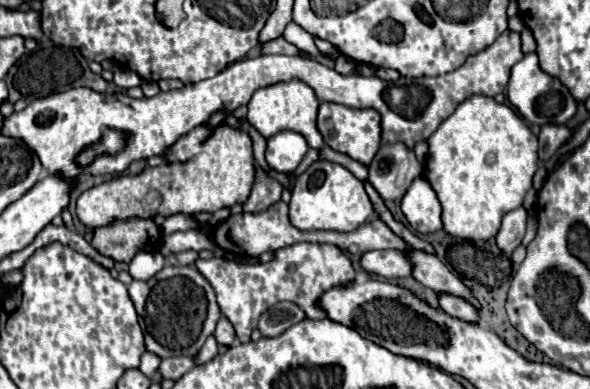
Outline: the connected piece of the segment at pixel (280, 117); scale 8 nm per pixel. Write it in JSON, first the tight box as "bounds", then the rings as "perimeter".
{"bounds":[246,80,324,148],"perimeter":[[[290,80],[290,82],[280,82],[280,84],[274,84],[274,86],[266,86],[266,88],[260,88],[252,94],[250,102],[248,102],[248,116],[246,120],[264,136],[264,138],[270,138],[282,130],[294,130],[298,134],[302,134],[310,148],[322,148],[324,146],[324,140],[322,140],[322,134],[318,132],[316,128],[316,112],[318,112],[318,98],[314,94],[314,90],[300,82],[300,80]]]}

